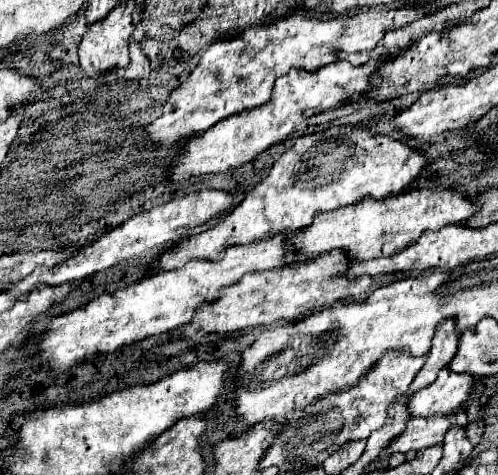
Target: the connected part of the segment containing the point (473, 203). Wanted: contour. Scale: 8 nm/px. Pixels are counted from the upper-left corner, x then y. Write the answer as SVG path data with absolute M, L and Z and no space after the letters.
M453 188L407 190L403 194L395 194L395 196L391 194L381 200L367 196L357 204L317 216L311 226L295 232L293 246L309 256L319 256L337 248L347 250L349 256L357 260L391 256L399 248L407 248L407 244L419 240L419 236L427 230L469 220L471 214L479 210L479 206L481 206L479 198L465 198Z

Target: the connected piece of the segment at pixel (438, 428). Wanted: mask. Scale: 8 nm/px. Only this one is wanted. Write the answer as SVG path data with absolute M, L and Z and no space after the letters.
M457 408L455 412L447 414L447 416L427 416L427 418L411 418L407 422L407 428L403 430L403 434L399 434L391 444L391 454L393 452L407 452L407 450L421 450L427 446L437 446L443 444L445 432L451 426L461 426L467 428L469 426L469 412L467 408Z

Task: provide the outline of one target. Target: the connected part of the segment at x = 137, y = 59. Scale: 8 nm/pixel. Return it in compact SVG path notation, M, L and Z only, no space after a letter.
M134 41L129 44L129 53L130 63L128 68L116 68L114 71L117 76L126 80L140 80L146 78L151 71L150 61Z

